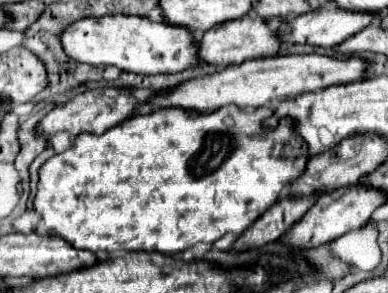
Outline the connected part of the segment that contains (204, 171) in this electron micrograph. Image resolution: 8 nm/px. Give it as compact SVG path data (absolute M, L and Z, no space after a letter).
M227 105L223 109L217 109L215 113L209 113L209 115L193 115L193 113L185 113L183 109L159 109L159 111L151 111L147 115L131 117L131 119L123 121L121 125L111 127L103 135L91 135L91 133L77 135L71 149L59 153L59 155L53 155L39 169L39 183L37 183L37 195L33 199L33 209L43 217L43 227L39 221L35 225L35 233L41 235L41 231L43 231L47 235L61 237L69 245L73 245L75 249L85 249L95 255L111 253L111 251L119 251L119 249L157 251L163 255L175 255L175 253L181 253L181 251L193 247L195 243L209 243L211 245L227 233L241 235L247 229L247 225L251 225L251 221L255 221L259 215L263 215L281 195L285 195L285 191L289 189L289 183L303 173L307 159L309 159L303 139L299 139L295 135L295 129L291 129L289 119L287 121L283 119L279 123L279 127L273 131L265 131L265 129L261 129L261 121L265 117L271 117L271 109L267 109L267 107L243 111L243 109L237 109L235 105Z

